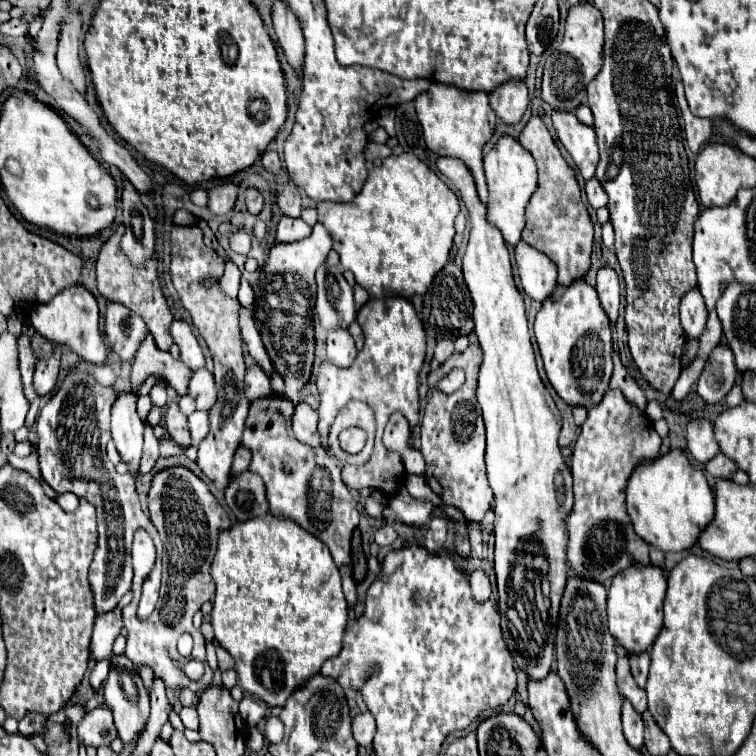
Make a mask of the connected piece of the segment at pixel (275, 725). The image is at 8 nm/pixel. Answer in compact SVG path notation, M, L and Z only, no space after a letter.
M270 716L270 718L266 720L264 736L266 736L266 740L268 740L268 742L272 742L272 744L278 744L278 742L282 740L282 736L284 736L284 724L280 722L280 718Z

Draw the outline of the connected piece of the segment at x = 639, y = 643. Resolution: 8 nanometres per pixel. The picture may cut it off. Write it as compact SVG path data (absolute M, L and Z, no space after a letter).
M632 564L612 578L608 590L608 628L628 652L644 652L654 644L662 628L662 600L666 594L666 574L660 566Z

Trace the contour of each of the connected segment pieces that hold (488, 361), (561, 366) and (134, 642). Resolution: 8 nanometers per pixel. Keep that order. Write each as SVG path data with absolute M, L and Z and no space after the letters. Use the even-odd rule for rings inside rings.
M440 158L438 170L446 172L444 174L446 178L452 178L452 174L456 172L454 184L462 194L462 200L468 208L470 224L472 224L468 246L462 256L462 272L464 272L466 286L474 302L474 314L472 314L474 332L484 350L484 360L482 360L480 374L478 374L478 404L484 414L486 438L488 438L486 472L488 472L488 482L494 490L494 512L496 512L494 566L496 566L498 594L500 594L498 610L502 616L502 632L504 632L504 640L518 668L524 670L528 678L542 680L552 670L552 662L554 662L556 620L558 620L560 596L564 592L564 584L568 578L568 564L566 564L568 530L564 528L564 516L568 516L568 512L572 510L572 502L574 502L572 474L558 446L558 432L562 426L562 418L556 408L556 402L552 400L550 392L540 380L534 348L532 348L530 334L528 334L524 300L520 292L516 290L516 284L512 278L510 254L508 254L502 234L496 232L496 226L488 224L488 210L486 210L486 204L478 198L474 176L472 172L468 172L470 168L458 158L452 158L452 166L450 166L450 158Z
M578 278L568 286L558 284L536 314L534 336L544 360L546 376L558 396L570 406L588 408L598 404L608 390L612 374L612 330L608 314L600 306L596 288L584 278Z
M172 466L156 472L150 482L148 490L148 510L150 520L156 524L156 530L160 532L162 544L164 544L164 574L162 574L162 588L160 588L160 600L154 610L154 618L138 620L136 608L130 604L122 610L122 620L126 628L126 656L136 664L146 664L154 670L156 676L160 676L166 682L166 688L190 688L192 692L200 692L210 686L212 682L212 668L206 664L204 654L204 636L200 630L192 626L192 616L206 600L212 600L214 596L214 584L210 578L210 564L214 560L216 552L216 538L220 530L230 528L230 518L226 510L218 504L214 494L208 490L208 486L186 466ZM188 632L194 638L194 650L188 660L200 660L204 662L204 676L196 682L190 680L178 666L182 662L176 642L178 638Z

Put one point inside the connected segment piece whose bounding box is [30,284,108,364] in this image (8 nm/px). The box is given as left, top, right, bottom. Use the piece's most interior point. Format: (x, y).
(72, 319)

